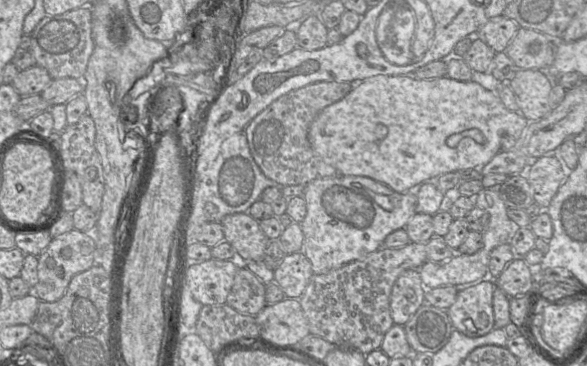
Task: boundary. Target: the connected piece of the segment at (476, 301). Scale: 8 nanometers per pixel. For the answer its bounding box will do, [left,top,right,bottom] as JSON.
[447,279,495,337]

